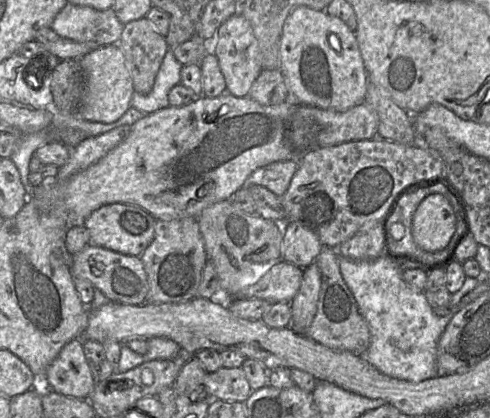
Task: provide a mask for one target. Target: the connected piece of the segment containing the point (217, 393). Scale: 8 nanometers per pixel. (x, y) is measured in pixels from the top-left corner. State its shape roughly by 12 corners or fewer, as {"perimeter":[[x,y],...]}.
{"perimeter":[[242,367],[207,373],[211,399],[245,402],[253,391]]}

